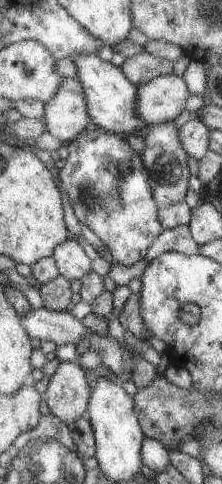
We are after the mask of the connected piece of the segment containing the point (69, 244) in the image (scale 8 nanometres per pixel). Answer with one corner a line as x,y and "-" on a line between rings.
68,238
58,244
51,253
58,274
67,280
83,278
90,271
90,261
76,238

